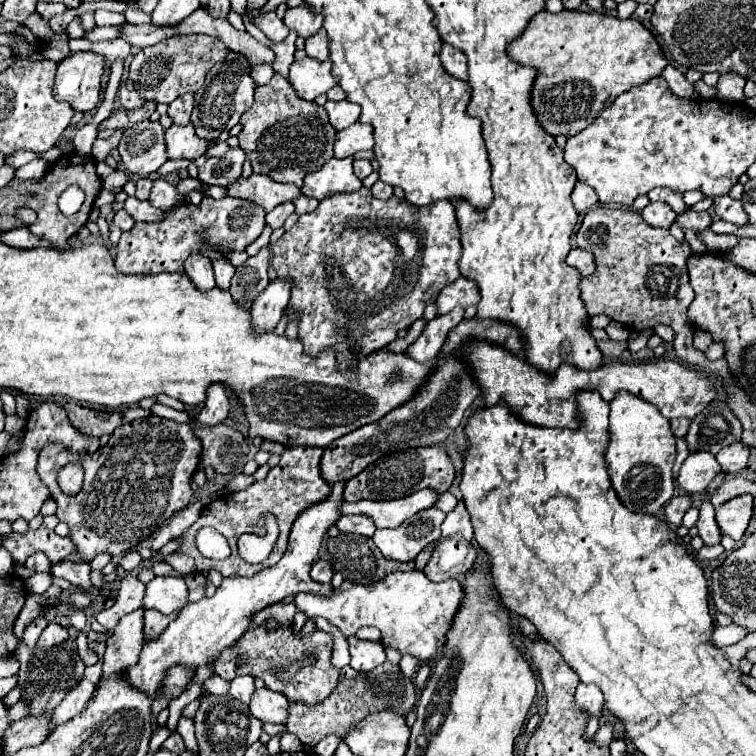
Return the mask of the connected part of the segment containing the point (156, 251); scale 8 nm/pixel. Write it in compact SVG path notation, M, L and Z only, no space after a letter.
M205 195L201 205L183 201L171 211L165 211L163 221L135 223L131 231L121 235L115 255L115 267L125 275L157 275L157 273L185 273L183 263L191 253L221 251L223 259L229 259L233 251L245 251L265 227L265 211L243 199L223 197L215 201Z

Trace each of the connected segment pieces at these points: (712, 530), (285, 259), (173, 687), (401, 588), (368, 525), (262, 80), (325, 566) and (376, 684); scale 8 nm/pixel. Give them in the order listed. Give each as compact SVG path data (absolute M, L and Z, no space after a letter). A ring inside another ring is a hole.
M705 495L705 499L701 499L699 505L699 519L697 519L697 535L703 539L705 545L717 545L721 541L721 531L715 523L715 509L709 501L709 495Z
M367 187L327 197L313 213L301 215L299 221L271 247L271 265L279 277L289 277L293 283L287 309L289 321L297 321L303 351L317 357L323 349L333 349L341 373L355 371L359 359L395 341L401 329L409 329L413 321L423 315L425 305L437 297L437 287L429 291L435 281L449 285L461 277L457 269L457 261L461 257L459 237L455 207L449 201L437 201L431 207L419 209L397 197L377 199ZM401 229L421 233L421 249L411 259L405 257L397 245L395 235ZM349 341L355 341L355 349L351 349Z
M173 667L171 673L167 673L167 679L163 681L161 695L165 695L165 697L179 697L193 675L195 675L195 671L189 669L189 667Z
M423 571L391 573L383 581L373 585L353 585L343 581L331 597L319 597L311 593L295 595L295 607L307 617L325 617L329 623L341 629L345 637L355 635L357 627L371 625L381 631L383 647L397 649L401 655L413 655L421 663L429 663L431 657L445 645L451 621L463 601L463 585L457 579L435 583L425 577Z
M343 515L337 521L337 529L341 533L353 533L353 535L365 535L365 537L373 537L375 533L375 525L367 515Z
M267 63L255 65L255 67L251 69L251 77L253 77L253 81L255 81L257 85L267 85L267 81L271 79L271 75L273 75L273 67L267 65Z
M317 561L311 569L311 577L313 581L319 581L319 583L329 583L331 577L333 577L333 567L329 561Z
M385 661L377 669L365 673L357 679L341 679L337 683L335 693L331 693L331 697L327 697L323 703L319 703L319 707L311 709L303 703L291 703L291 707L289 707L291 715L287 719L287 729L289 729L289 733L297 735L303 745L313 747L327 735L345 737L345 733L351 731L351 727L357 725L363 717L367 717L367 713L377 713L377 711L389 709L399 715L407 715L407 711L413 709L413 705L415 705L413 681L401 675L399 665L391 665Z

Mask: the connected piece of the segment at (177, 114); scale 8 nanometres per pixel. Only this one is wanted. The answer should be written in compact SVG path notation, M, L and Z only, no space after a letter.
M185 93L183 97L177 97L177 99L169 105L167 115L171 115L173 123L177 123L177 125L187 125L187 123L191 123L191 119L189 119L191 109L193 109L193 95L191 95L191 93Z

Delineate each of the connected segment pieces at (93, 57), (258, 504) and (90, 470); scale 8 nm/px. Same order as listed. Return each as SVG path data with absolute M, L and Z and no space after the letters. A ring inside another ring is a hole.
M93 51L71 53L57 67L53 97L67 101L75 111L93 111L101 95L103 69L105 55Z
M289 447L289 449L285 449L283 455L281 455L281 463L279 463L277 467L273 467L263 481L255 481L255 483L253 483L251 487L247 487L245 491L229 493L229 495L223 495L223 497L211 501L211 503L203 509L201 517L179 537L181 545L179 545L179 549L177 549L175 553L193 557L197 571L217 569L223 577L237 577L237 575L241 575L241 577L251 577L251 575L255 575L255 573L259 573L259 571L263 571L263 569L275 565L275 563L283 557L283 553L285 553L285 549L287 549L287 535L289 535L289 529L291 529L295 517L297 517L305 507L309 507L311 503L317 503L317 501L325 499L327 493L331 491L331 485L329 485L327 481L323 481L323 477L321 477L321 469L319 469L321 457L323 457L323 449L319 449L319 447ZM265 511L271 511L271 513L277 517L277 521L279 521L279 539L277 539L277 543L275 543L271 555L269 555L263 563L253 565L253 563L247 563L247 561L243 561L243 559L239 557L239 553L237 553L237 539L239 539L239 535L243 535L243 533L249 533L249 531L259 529L259 521L261 521L261 515L263 515ZM205 525L217 529L217 531L227 539L227 543L229 543L229 547L231 547L231 555L229 555L227 559L223 559L223 561L207 559L207 557L203 557L203 555L199 553L199 549L195 547L195 541L193 541L193 539L195 539L197 531L199 531L201 527L205 527Z
M149 415L149 417L135 419L115 429L113 435L109 437L109 443L91 455L71 453L63 445L47 445L39 453L37 469L39 469L39 477L43 479L43 483L51 489L51 497L57 501L59 521L69 525L69 537L73 545L77 547L81 561L89 563L99 553L109 553L111 557L125 555L137 543L151 537L171 515L187 507L193 497L191 479L199 467L199 459L201 459L201 441L193 435L187 423L177 423L177 421L157 417L157 415ZM71 461L81 463L85 471L83 487L77 495L63 493L57 483L57 475L61 467L65 467Z

